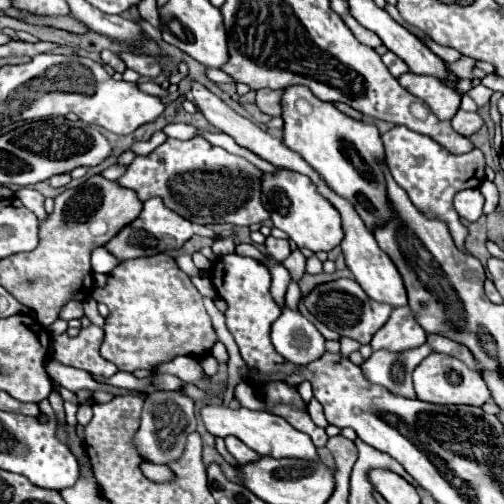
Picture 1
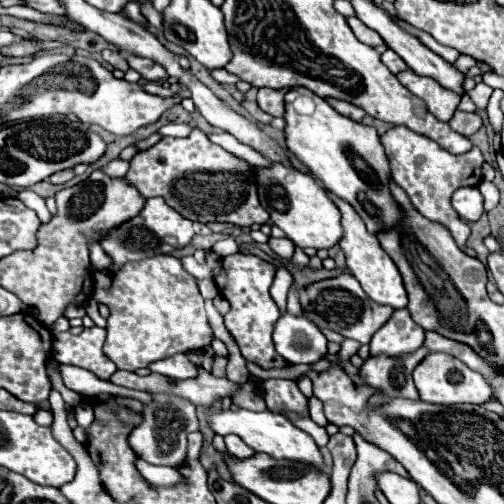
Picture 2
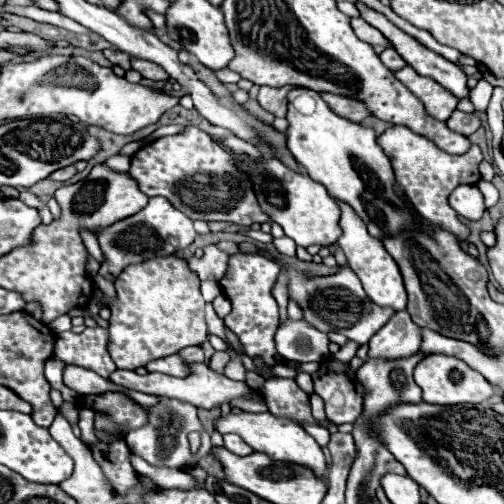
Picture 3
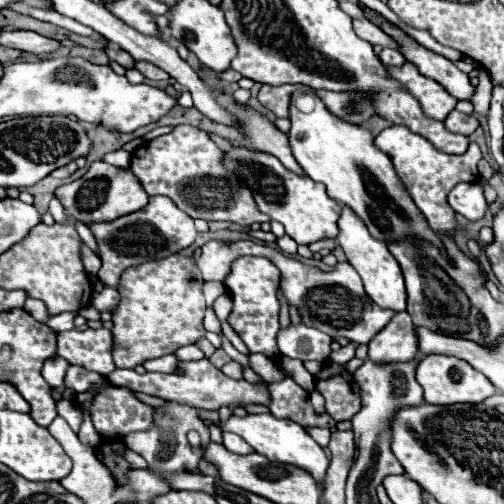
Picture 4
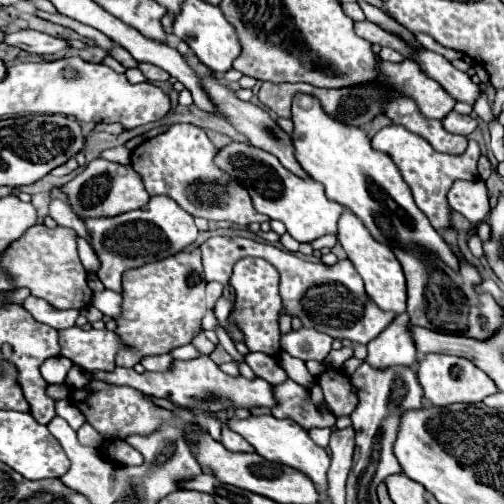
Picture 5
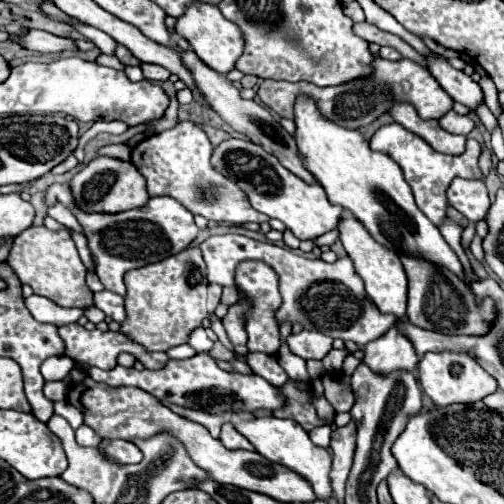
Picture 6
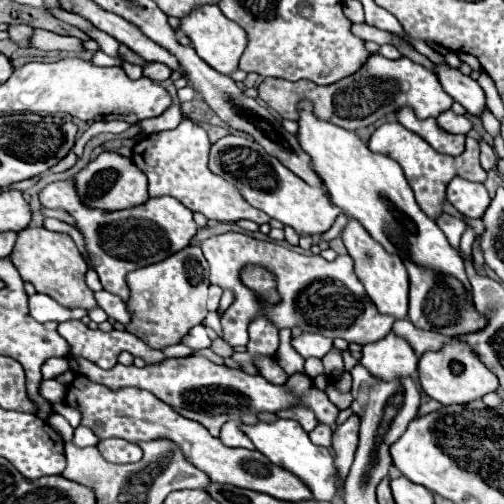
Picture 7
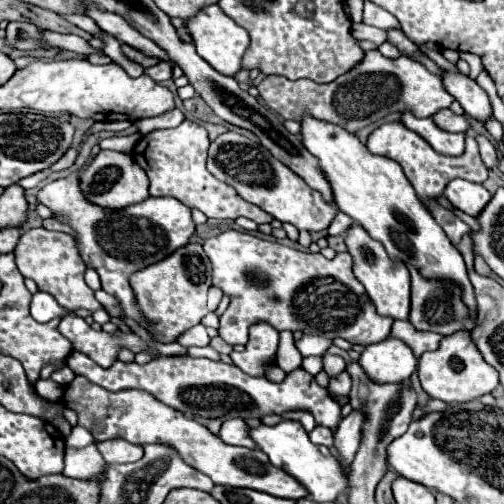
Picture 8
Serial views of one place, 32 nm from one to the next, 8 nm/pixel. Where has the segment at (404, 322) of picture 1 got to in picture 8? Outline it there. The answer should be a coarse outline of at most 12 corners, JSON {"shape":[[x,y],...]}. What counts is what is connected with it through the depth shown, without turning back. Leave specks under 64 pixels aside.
{"shape":[[396,338],[366,346],[358,362],[376,384],[404,382],[416,370]]}

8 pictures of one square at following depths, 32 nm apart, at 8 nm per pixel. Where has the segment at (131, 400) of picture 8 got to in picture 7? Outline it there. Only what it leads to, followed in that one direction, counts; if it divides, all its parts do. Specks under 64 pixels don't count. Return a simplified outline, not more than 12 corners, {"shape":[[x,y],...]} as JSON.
{"shape":[[66,390],[100,440],[172,440],[212,482],[310,500],[262,452],[228,448],[146,390]]}

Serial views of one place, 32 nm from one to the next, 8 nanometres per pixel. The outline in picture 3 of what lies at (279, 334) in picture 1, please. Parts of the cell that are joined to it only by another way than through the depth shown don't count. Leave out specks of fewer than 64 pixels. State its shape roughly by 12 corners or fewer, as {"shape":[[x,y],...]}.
{"shape":[[304,320],[276,332],[278,354],[294,362],[330,356],[330,338]]}

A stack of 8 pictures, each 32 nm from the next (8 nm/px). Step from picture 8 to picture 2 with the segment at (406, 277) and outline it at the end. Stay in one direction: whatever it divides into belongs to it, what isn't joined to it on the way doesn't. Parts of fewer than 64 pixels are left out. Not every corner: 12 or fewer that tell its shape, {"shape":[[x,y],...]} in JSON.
{"shape":[[348,202],[340,248],[374,302],[406,308],[394,260]]}

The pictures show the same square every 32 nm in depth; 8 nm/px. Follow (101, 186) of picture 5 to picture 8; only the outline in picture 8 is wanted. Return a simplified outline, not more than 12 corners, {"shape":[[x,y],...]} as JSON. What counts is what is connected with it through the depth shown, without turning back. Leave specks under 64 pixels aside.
{"shape":[[100,150],[82,172],[86,198],[126,208],[148,198],[130,154]]}

